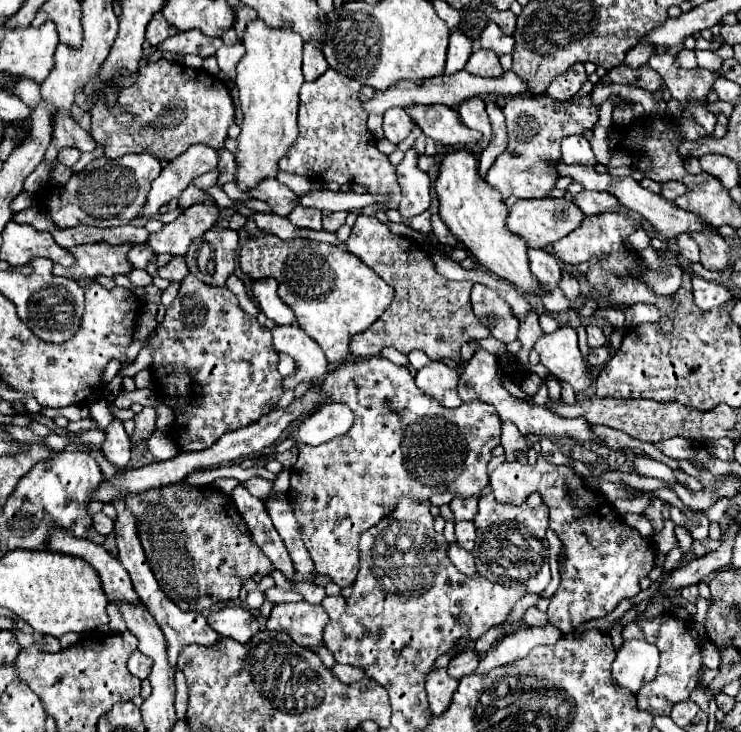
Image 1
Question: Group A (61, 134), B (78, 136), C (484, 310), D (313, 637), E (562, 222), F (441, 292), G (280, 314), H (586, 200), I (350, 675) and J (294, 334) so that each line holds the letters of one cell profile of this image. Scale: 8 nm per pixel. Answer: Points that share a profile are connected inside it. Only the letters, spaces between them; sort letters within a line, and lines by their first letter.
A B
C
D
E
F
G
H
I
J

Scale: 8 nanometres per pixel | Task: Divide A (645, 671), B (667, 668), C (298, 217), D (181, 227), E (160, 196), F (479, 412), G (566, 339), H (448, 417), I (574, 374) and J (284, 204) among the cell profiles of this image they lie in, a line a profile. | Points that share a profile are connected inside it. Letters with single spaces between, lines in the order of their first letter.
A
B
C
D
E
F H
G I
J

